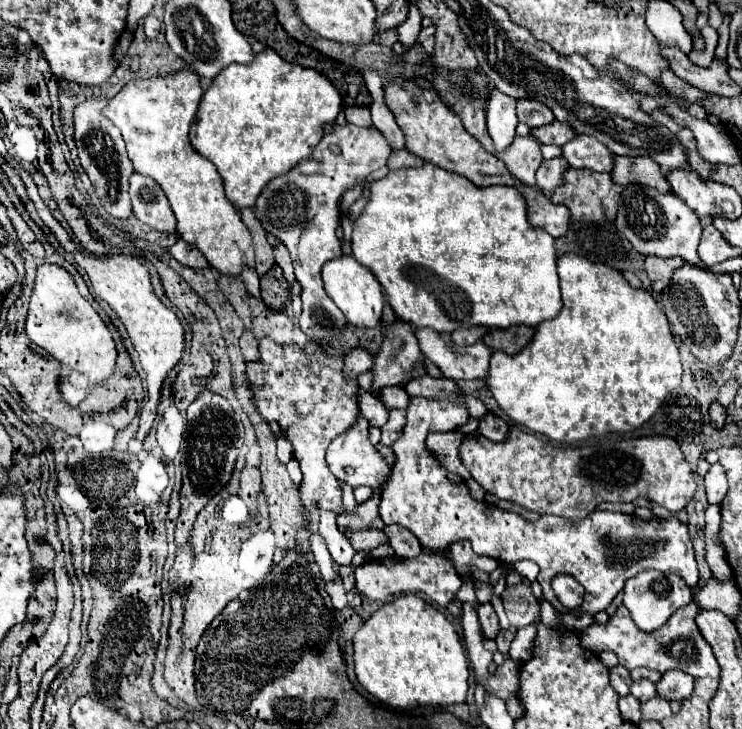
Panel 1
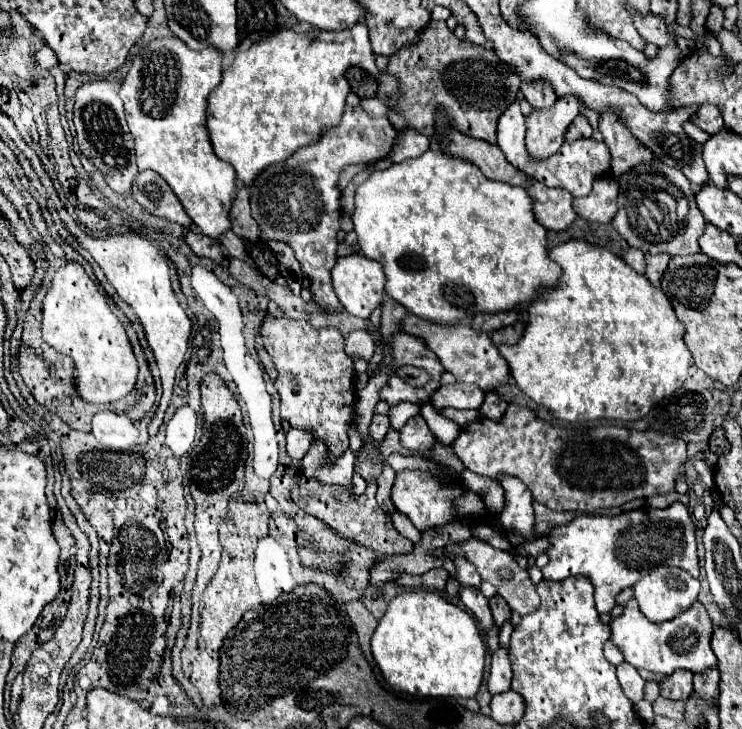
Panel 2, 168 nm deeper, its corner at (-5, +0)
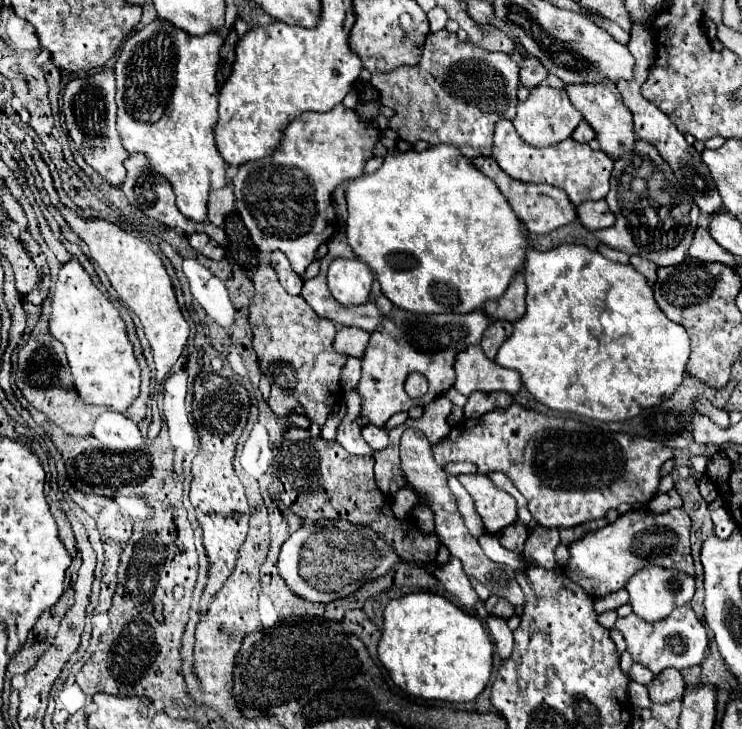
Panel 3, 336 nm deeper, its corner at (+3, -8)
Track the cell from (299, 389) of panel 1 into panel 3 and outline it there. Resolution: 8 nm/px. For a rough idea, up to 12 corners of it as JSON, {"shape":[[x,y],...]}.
{"shape":[[252,268],[254,350],[268,404],[324,426],[346,356],[336,324]]}

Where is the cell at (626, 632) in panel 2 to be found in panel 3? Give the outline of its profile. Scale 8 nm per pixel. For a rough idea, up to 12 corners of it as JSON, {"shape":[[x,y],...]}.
{"shape":[[688,604],[652,624],[618,618],[632,660],[654,674],[706,658],[708,632]]}

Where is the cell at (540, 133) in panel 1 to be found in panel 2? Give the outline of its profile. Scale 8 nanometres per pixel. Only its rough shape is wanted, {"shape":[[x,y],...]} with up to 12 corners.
{"shape":[[582,114],[576,116],[566,140],[590,138],[590,122]]}

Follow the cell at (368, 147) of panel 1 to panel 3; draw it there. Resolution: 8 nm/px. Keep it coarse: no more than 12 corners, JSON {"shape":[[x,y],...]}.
{"shape":[[344,104],[304,112],[240,166],[256,248],[304,276],[336,232],[334,188],[380,140]]}

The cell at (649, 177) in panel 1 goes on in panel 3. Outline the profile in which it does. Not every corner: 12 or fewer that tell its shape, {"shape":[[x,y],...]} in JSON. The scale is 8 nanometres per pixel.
{"shape":[[612,82],[570,84],[568,98],[618,160],[636,144]]}

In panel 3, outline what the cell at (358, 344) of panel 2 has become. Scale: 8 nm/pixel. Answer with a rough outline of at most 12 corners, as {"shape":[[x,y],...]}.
{"shape":[[338,328],[334,348],[362,358],[370,334],[360,328]]}

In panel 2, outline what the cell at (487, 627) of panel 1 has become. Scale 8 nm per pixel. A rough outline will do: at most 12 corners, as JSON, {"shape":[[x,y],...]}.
{"shape":[[502,596],[490,598],[490,610],[498,626],[512,616]]}

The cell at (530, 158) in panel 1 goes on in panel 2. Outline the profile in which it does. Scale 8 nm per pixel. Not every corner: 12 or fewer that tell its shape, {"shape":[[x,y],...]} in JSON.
{"shape":[[564,96],[526,118],[526,148],[544,160],[564,144],[580,100]]}

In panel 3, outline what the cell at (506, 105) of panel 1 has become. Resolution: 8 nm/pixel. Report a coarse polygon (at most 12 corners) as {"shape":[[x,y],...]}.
{"shape":[[496,122],[492,158],[514,180],[604,198],[614,160],[572,138],[532,148]]}

